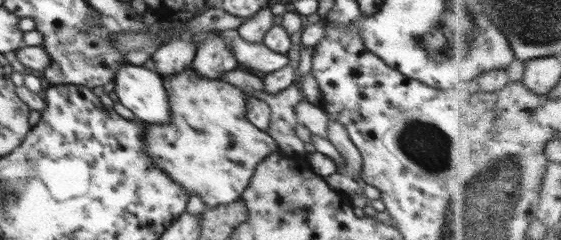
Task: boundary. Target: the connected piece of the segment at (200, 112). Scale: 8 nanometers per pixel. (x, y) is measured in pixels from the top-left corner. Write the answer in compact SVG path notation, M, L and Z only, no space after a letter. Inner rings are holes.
M187 68L173 74L163 76L163 85L167 90L171 122L169 124L143 123L145 151L173 181L185 187L190 195L193 193L203 199L207 208L224 205L241 199L256 167L267 157L279 150L271 135L257 128L247 117L246 94L239 88L223 80L207 80L197 72Z

